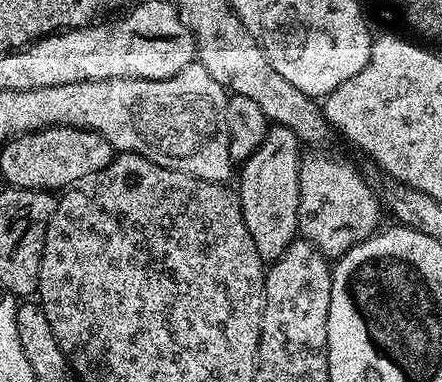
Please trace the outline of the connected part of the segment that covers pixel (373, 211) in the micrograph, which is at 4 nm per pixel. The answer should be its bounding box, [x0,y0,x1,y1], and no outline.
[297,151,383,258]

